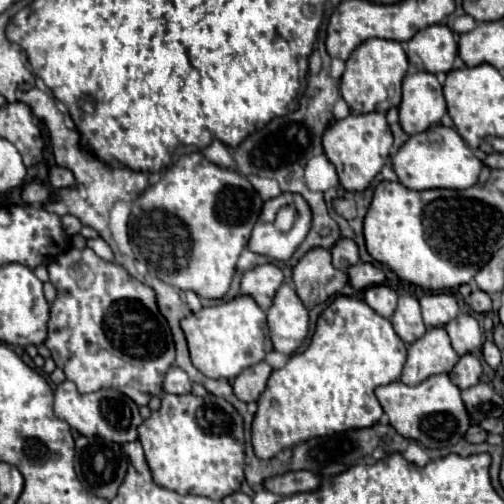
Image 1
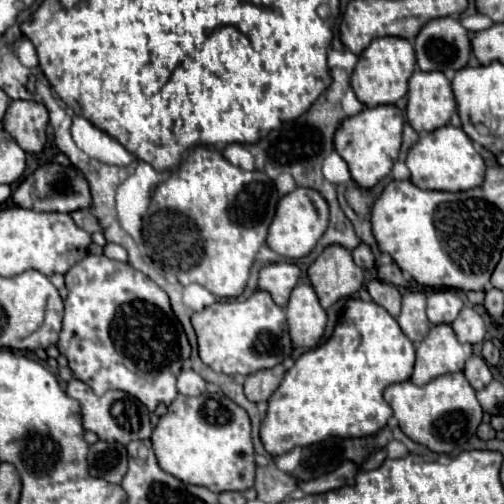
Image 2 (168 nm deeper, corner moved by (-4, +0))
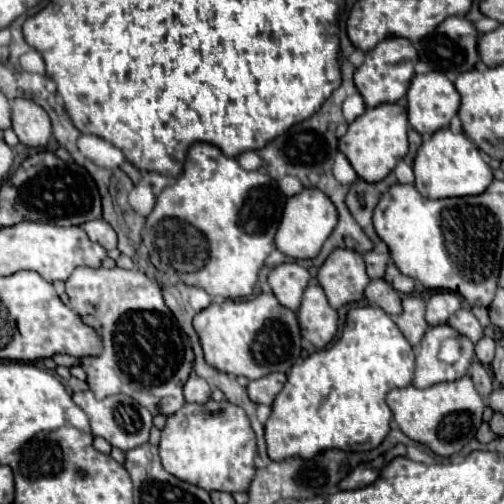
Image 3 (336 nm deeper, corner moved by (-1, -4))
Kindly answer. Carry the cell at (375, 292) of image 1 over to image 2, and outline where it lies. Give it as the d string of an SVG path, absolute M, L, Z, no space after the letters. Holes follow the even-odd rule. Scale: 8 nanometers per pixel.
M373 280L373 282L367 284L367 290L369 290L373 302L383 306L391 316L399 314L399 310L401 310L401 292L393 284Z

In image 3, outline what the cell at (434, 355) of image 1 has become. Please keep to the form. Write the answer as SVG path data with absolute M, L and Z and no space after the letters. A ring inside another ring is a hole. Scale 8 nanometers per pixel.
M448 324L428 328L428 332L424 334L422 342L416 348L416 374L414 374L414 382L412 382L416 388L428 388L432 384L458 380L466 374L466 368L470 366L470 360L466 360L466 356L470 356L470 354L464 354L462 360L456 362L454 366L448 366L436 358L442 340L448 336L454 336L454 334L456 334L456 330Z

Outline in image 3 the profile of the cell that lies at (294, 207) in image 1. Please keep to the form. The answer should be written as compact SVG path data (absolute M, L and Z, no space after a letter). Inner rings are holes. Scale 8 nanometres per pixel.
M306 188L300 194L288 198L280 228L276 232L276 248L290 258L298 260L316 258L336 224L338 224L338 212L332 200L318 188Z

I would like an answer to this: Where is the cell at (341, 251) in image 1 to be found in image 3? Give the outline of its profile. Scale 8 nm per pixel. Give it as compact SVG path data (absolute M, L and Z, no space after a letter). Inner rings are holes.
M366 252L364 254L368 276L370 278L382 278L386 272L386 264L390 260L390 254L378 254L378 252Z

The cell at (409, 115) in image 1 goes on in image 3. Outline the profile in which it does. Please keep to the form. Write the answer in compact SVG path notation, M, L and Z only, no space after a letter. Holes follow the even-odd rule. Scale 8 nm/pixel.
M442 72L416 74L408 88L408 122L420 134L448 128L460 106L460 94Z

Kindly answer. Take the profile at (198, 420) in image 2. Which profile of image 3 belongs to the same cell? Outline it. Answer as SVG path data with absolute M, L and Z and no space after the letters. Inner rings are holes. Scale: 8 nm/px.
M228 400L186 404L182 410L168 416L158 450L166 472L206 492L246 492L256 472L254 458L258 446L254 430L246 412Z

